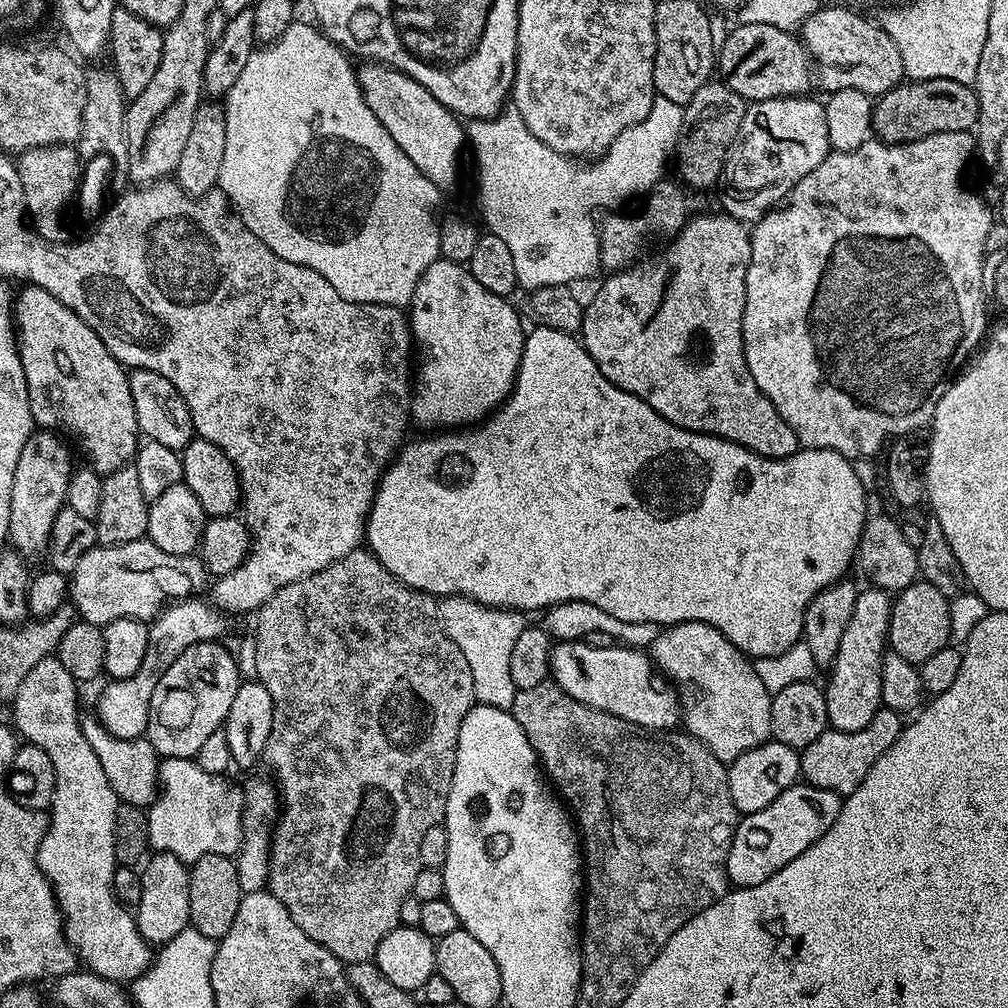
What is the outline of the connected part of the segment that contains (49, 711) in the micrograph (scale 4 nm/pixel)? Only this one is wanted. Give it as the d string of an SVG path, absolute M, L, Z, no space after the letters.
M51 655L42 658L42 662L38 662L38 666L34 666L26 678L22 678L18 694L10 701L11 723L15 731L27 743L38 746L38 750L46 750L56 771L56 789L48 816L48 828L36 849L36 861L40 863L44 877L52 884L64 921L64 937L75 950L79 963L107 980L131 982L148 969L154 952L148 941L142 938L135 915L125 905L119 904L112 893L112 879L118 867L114 854L114 818L118 801L110 782L106 782L106 770L102 770L98 754L90 750L90 742L86 742L86 734L82 734L80 729L82 709L76 705L76 688L77 680L55 655Z

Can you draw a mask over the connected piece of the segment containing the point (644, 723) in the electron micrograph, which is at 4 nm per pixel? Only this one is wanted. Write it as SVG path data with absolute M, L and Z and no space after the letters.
M566 640L552 645L551 679L566 690L570 698L578 698L578 702L586 706L626 718L626 722L634 722L639 728L675 729L682 720L677 689L664 678L656 684L655 675L649 653L636 646L594 650L594 646L583 640Z

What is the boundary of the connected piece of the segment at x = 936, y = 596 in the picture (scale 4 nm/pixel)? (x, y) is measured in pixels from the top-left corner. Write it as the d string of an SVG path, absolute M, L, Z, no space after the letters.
M920 578L893 599L888 643L891 651L906 658L906 662L919 666L926 662L926 658L938 654L938 650L949 647L951 638L950 600L942 594L942 590L938 590L938 586L930 586Z

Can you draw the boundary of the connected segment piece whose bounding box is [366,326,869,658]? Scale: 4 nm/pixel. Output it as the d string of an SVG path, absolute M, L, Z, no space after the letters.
M539 326L533 327L533 329L533 332L531 329L524 338L520 369L516 371L516 384L512 388L512 393L509 394L507 400L495 412L475 426L468 426L463 430L440 430L435 434L424 434L421 440L410 441L411 439L409 439L399 449L398 455L388 465L387 470L385 470L380 478L380 484L376 488L376 497L372 503L371 510L368 512L368 527L366 529L367 551L372 552L378 562L382 562L382 566L386 566L386 570L390 570L390 574L394 574L394 578L398 578L406 586L410 586L414 590L428 592L437 598L465 596L471 600L477 600L480 604L488 604L492 608L506 608L521 614L529 614L528 612L536 611L539 613L541 610L551 608L553 604L581 600L582 602L590 602L590 606L598 606L598 610L606 610L606 614L610 614L614 618L622 618L622 622L655 624L657 626L671 626L681 624L682 622L690 622L691 620L694 622L706 622L710 626L717 628L739 652L743 652L749 658L777 656L786 650L790 650L790 646L801 643L804 635L804 619L806 618L806 610L810 606L810 602L819 592L826 590L831 584L836 584L849 575L848 567L853 567L856 559L856 547L860 541L864 524L868 521L867 500L869 493L858 480L854 472L853 461L847 456L838 454L835 450L818 450L817 448L804 448L803 450L798 450L793 456L787 456L781 460L771 460L765 456L754 454L750 450L746 450L729 440L723 440L705 432L686 430L682 426L672 424L666 418L662 418L662 414L658 414L650 405L642 402L642 398L638 398L634 394L630 394L626 390L611 384L602 374L602 370L598 370L594 358L590 358L590 354L584 349L583 343L573 333L554 330L553 328L541 328Z

